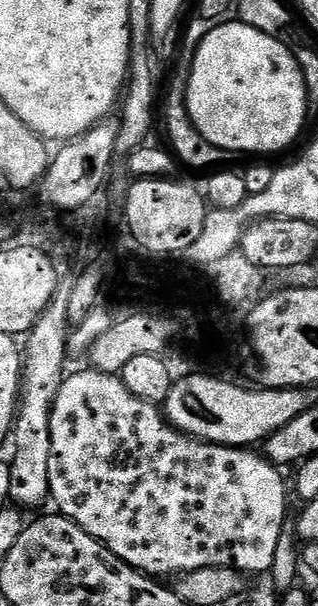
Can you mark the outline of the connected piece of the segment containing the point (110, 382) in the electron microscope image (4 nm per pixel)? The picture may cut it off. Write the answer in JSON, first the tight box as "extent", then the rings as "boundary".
{"extent":[49,368,289,576],"boundary":[[[86,368],[87,370],[79,370],[76,374],[68,373],[63,379],[63,383],[60,386],[60,391],[57,392],[55,403],[52,404],[51,410],[51,430],[52,430],[52,452],[49,455],[49,490],[50,501],[56,502],[58,513],[62,514],[64,518],[71,518],[77,525],[80,526],[85,532],[89,532],[89,536],[93,536],[101,544],[105,544],[110,548],[121,560],[125,560],[125,564],[129,564],[134,570],[140,570],[142,574],[150,574],[152,576],[163,576],[159,574],[171,574],[170,576],[178,576],[180,574],[187,574],[191,570],[197,568],[205,568],[206,566],[229,566],[236,570],[251,574],[263,574],[266,575],[271,569],[271,565],[274,564],[274,553],[277,549],[277,540],[283,532],[283,525],[288,521],[287,516],[287,488],[289,492],[289,486],[283,483],[283,478],[280,471],[268,462],[266,457],[262,453],[254,454],[256,451],[251,448],[240,448],[238,446],[218,446],[215,442],[204,442],[201,438],[193,438],[189,434],[182,434],[176,426],[171,425],[167,421],[164,411],[160,409],[156,403],[149,400],[141,400],[141,396],[133,396],[133,392],[123,383],[122,377],[119,374],[106,374],[100,370],[94,368]]]}

